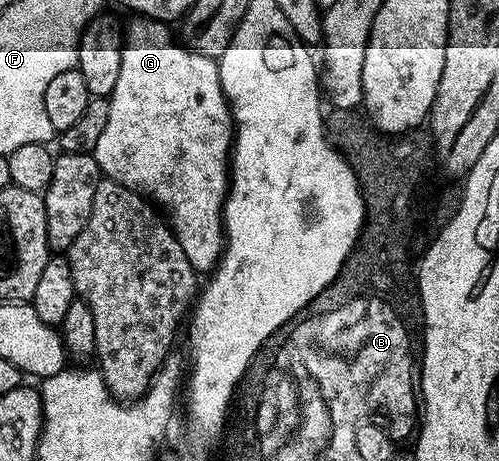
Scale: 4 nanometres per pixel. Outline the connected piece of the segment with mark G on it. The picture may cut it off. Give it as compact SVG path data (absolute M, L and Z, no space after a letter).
M138 16L133 20L137 21L131 22L124 30L123 63L119 67L119 80L115 83L115 91L109 96L111 115L107 115L107 127L103 130L99 143L95 143L91 155L97 160L98 167L108 180L117 181L123 187L134 189L154 206L162 205L170 213L170 217L167 217L168 224L176 233L179 247L183 247L191 267L197 270L198 274L208 275L216 269L225 251L225 199L229 191L231 150L235 136L235 122L229 108L229 101L225 98L225 92L221 86L221 66L214 58L197 53L194 49L182 44L175 36L174 30L173 33L169 30L170 26L166 22L143 16Z

